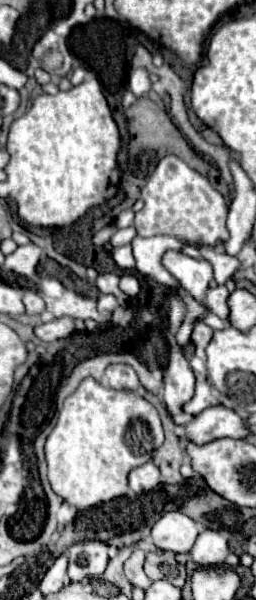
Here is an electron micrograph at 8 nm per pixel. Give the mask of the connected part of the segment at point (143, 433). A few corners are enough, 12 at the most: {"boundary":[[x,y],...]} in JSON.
{"boundary":[[85,377],[45,443],[79,509],[127,493],[163,439],[135,391]]}

